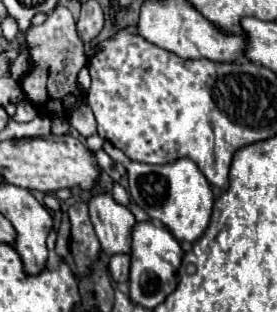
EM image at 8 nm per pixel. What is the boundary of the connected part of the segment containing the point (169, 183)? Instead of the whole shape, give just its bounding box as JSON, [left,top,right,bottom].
[123,158,213,242]

